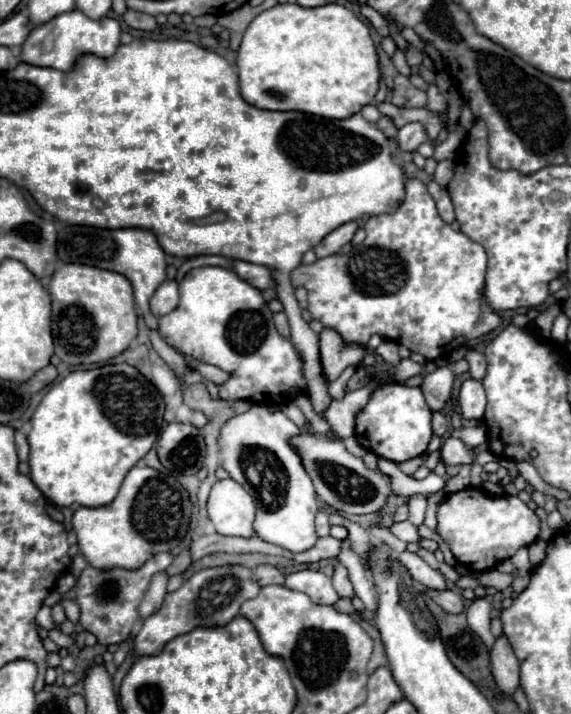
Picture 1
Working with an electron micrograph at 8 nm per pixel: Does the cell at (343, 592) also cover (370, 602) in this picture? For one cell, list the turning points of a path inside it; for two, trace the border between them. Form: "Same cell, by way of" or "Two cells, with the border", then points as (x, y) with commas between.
Two cells, with the border (336, 560), (340, 561), (347, 568), (350, 582), (354, 587), (356, 600)

